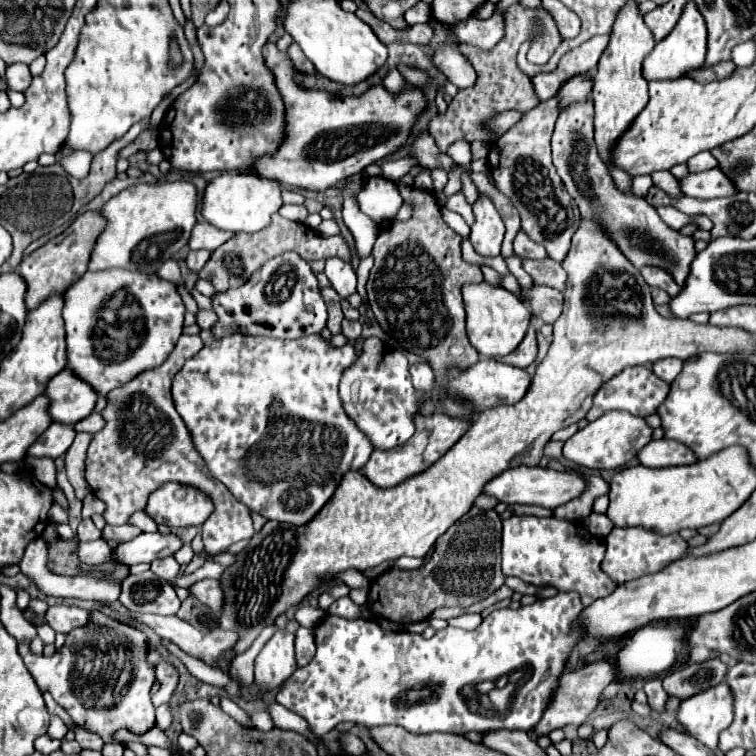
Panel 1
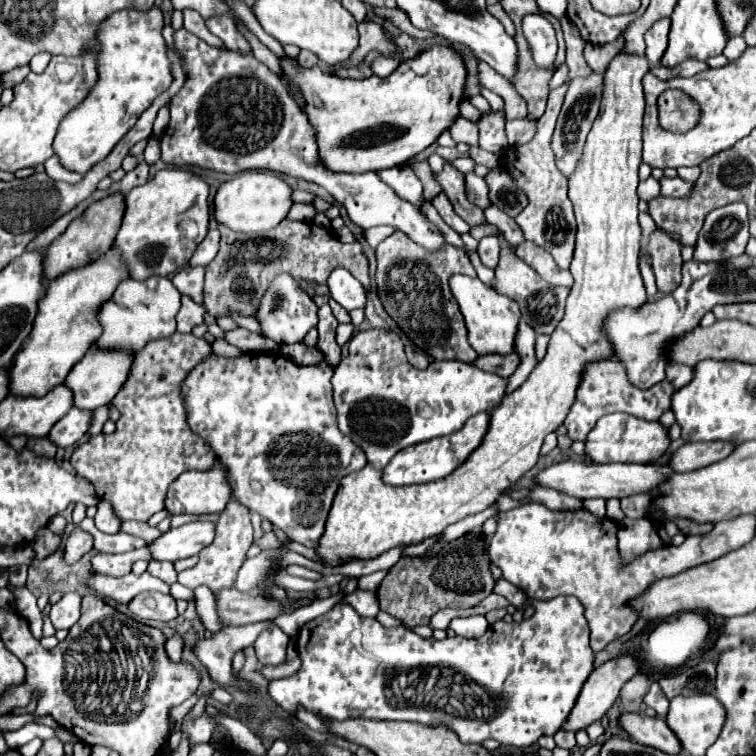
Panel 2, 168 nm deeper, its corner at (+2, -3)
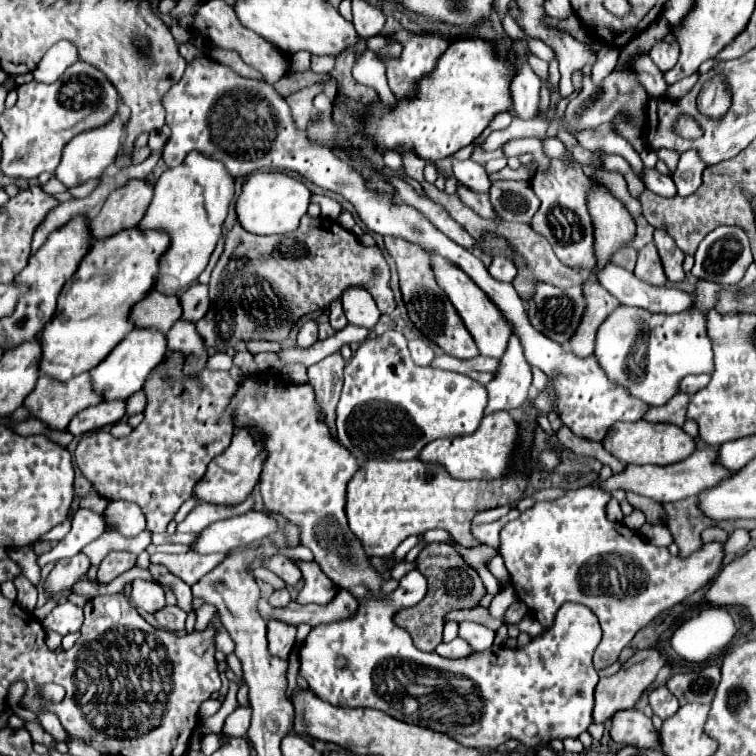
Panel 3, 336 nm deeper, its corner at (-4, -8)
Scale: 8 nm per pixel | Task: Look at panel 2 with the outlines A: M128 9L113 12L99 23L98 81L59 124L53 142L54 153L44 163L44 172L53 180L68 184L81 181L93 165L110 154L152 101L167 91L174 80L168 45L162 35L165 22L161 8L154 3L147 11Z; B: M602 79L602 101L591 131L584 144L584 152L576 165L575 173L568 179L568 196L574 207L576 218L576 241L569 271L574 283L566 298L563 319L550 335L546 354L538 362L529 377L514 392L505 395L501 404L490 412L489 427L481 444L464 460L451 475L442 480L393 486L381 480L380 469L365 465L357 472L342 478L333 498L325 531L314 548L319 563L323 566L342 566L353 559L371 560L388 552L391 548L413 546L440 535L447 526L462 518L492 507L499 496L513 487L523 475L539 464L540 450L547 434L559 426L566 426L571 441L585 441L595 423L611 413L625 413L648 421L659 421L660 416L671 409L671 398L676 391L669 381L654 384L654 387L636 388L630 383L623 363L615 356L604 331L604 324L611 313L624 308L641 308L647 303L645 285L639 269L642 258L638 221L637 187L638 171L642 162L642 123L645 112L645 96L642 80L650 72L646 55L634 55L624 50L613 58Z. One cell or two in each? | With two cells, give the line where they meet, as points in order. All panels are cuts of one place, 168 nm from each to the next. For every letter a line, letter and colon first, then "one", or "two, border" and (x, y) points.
A: two, border (53, 154), (59, 158), (59, 161), (65, 167), (84, 174)
B: two, border (613, 358), (595, 360), (583, 369), (575, 399), (570, 405), (564, 423)

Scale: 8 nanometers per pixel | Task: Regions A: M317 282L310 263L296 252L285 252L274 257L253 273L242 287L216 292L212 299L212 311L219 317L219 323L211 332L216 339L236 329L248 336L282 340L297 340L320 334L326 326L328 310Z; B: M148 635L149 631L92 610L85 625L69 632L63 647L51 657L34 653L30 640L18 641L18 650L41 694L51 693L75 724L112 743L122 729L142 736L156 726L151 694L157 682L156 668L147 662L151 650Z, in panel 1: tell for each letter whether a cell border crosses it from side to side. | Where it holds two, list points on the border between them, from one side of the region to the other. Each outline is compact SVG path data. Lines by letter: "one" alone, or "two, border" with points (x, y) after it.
A: one
B: one

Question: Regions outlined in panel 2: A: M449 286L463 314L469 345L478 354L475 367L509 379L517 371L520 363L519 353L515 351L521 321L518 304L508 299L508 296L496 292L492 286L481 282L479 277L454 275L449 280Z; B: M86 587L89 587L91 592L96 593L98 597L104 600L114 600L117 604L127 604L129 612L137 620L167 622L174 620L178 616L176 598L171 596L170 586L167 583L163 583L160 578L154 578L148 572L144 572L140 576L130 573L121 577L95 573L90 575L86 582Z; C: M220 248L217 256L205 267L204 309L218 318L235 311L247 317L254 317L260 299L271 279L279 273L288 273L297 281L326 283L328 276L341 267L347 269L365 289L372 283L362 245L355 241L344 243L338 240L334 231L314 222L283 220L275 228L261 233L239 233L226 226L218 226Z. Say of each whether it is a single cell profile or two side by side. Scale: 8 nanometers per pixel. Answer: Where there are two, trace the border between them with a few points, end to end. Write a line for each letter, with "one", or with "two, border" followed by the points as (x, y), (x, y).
A: two, border (514, 351), (505, 354), (488, 353), (478, 356)
B: two, border (169, 593), (162, 593), (158, 590), (141, 591), (127, 604)
C: one

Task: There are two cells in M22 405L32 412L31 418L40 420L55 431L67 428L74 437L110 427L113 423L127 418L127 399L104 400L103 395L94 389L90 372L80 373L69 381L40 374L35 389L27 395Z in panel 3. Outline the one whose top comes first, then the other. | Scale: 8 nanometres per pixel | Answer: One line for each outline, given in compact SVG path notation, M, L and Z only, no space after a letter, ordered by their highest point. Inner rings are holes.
M90 372L80 373L69 381L61 381L46 374L40 374L35 389L27 395L22 405L32 412L31 418L40 420L50 429L64 430L73 417L85 408L104 401L103 395L94 389Z
M127 399L104 400L77 413L77 416L69 422L67 430L74 437L80 437L95 429L110 427L113 423L127 418L125 411L127 411Z

